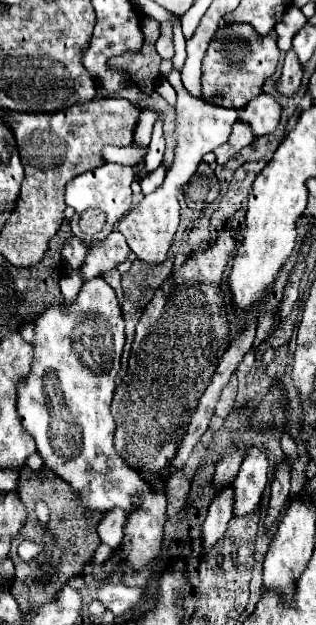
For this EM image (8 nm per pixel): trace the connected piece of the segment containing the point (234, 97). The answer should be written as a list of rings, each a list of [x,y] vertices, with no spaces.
[[[222,23],[202,61],[202,99],[222,107],[242,109],[250,99],[258,97],[264,81],[276,71],[278,65],[280,49],[276,45],[276,37],[274,29],[266,37],[258,37],[258,33],[254,33],[254,29],[246,23]]]

